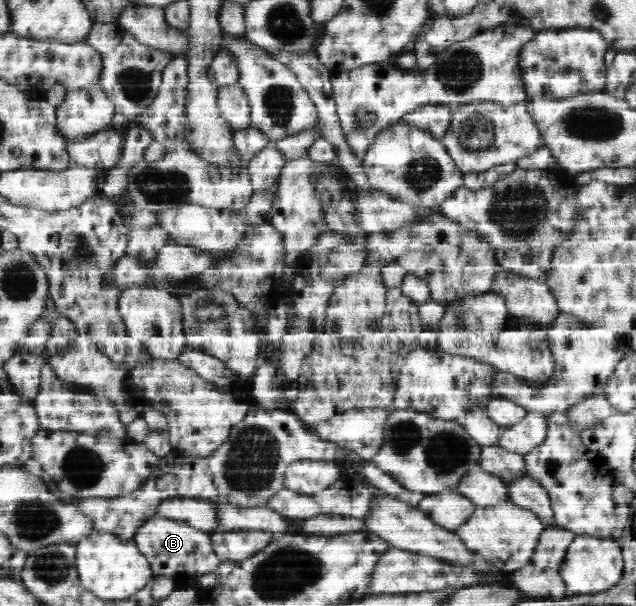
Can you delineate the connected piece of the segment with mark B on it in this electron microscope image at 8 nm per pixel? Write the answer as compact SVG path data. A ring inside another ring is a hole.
M154 516L135 534L134 539L139 550L146 555L153 574L171 576L180 582L180 585L192 586L192 578L216 570L216 566L222 562L221 556L215 553L211 533L198 530L183 521L166 520Z

